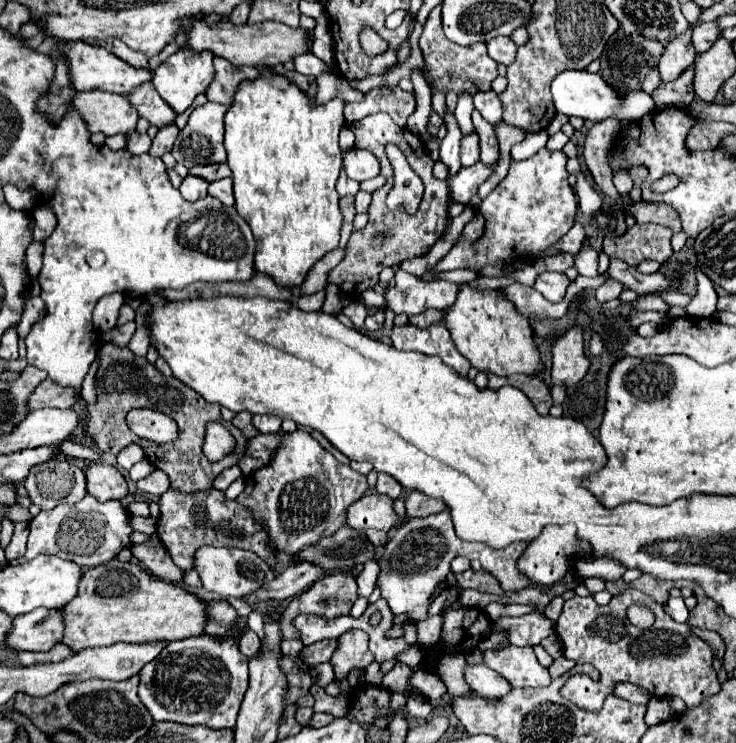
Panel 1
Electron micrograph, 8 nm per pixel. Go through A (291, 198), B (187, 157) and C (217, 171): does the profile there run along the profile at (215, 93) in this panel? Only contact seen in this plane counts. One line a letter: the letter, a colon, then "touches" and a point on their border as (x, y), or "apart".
A: touches (239, 86)
B: touches (218, 103)
C: apart

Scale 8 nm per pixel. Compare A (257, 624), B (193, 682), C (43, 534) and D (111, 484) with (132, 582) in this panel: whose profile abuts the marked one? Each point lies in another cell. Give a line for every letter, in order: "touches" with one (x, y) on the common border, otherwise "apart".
A: apart
B: touches (185, 638)
C: touches (100, 563)
D: apart

